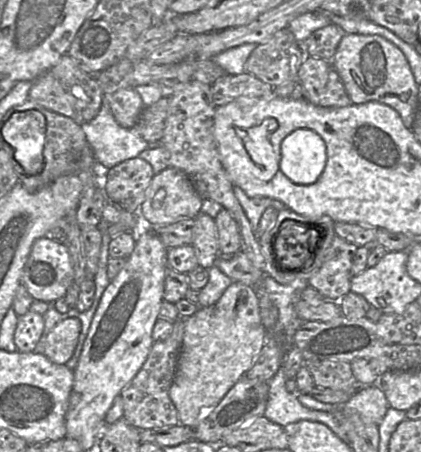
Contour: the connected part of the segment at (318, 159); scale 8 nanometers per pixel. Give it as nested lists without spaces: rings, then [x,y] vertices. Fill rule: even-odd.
[[[296,129],[281,143],[279,168],[295,184],[315,183],[323,173],[326,162],[326,144],[311,129]]]

